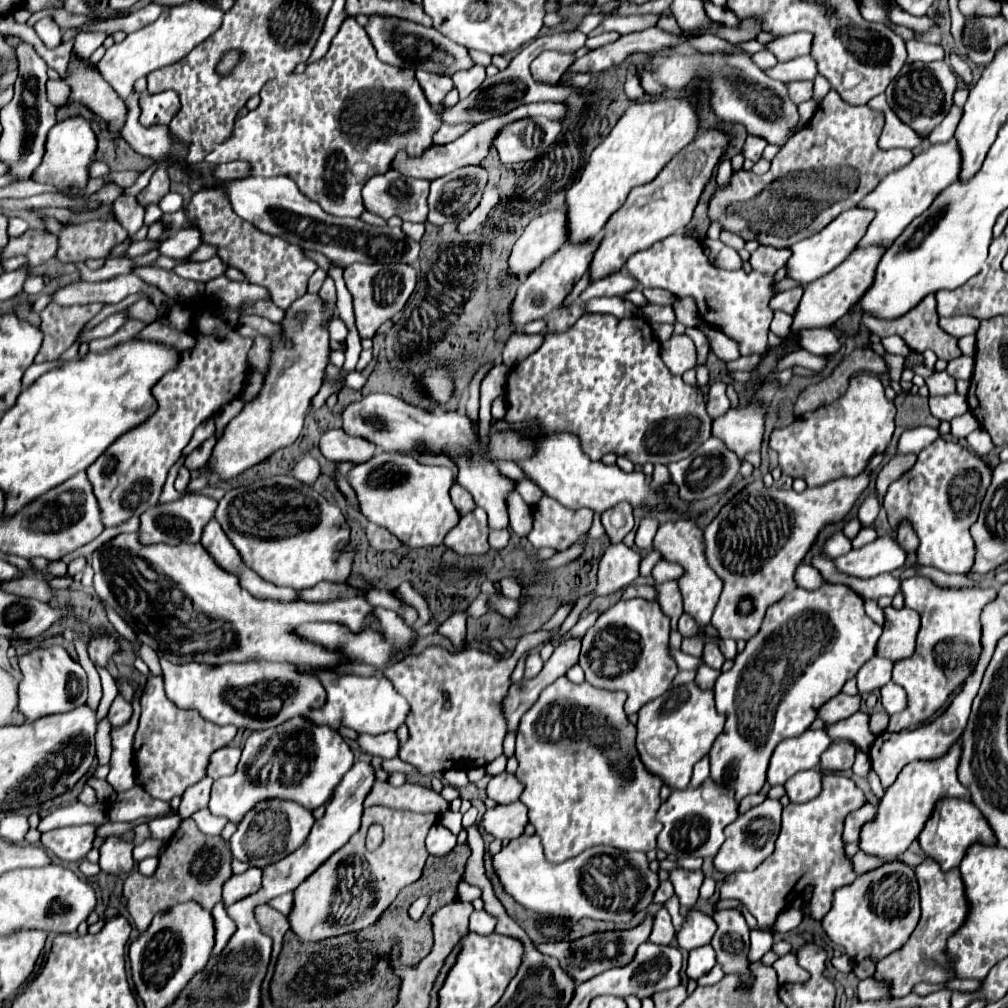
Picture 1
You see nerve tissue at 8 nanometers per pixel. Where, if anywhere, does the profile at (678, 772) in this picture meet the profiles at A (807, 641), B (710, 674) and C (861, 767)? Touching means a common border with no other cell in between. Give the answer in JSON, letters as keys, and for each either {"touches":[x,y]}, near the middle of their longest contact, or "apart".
{"A":{"touches":[719,713]},"B":{"touches":[701,687]},"C":"apart"}

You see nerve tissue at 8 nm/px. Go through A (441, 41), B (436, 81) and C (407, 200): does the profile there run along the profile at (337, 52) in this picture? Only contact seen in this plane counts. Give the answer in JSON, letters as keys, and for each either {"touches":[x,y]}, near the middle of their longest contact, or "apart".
{"A":{"touches":[379,58]},"B":{"touches":[422,90]},"C":{"touches":[367,181]}}

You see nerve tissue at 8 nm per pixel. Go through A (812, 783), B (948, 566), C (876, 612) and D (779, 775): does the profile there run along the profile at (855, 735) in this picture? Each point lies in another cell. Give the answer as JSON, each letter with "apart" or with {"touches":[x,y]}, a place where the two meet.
{"A":"apart","B":"apart","C":"apart","D":{"touches":[828,734]}}

